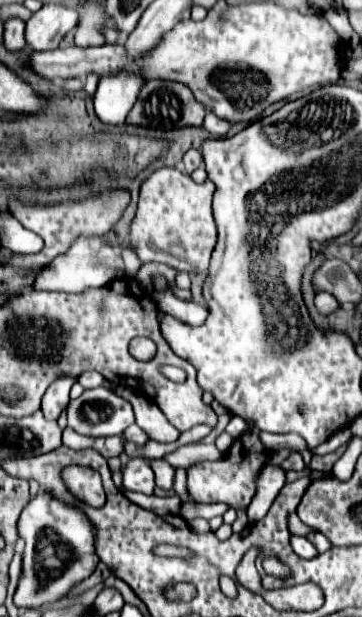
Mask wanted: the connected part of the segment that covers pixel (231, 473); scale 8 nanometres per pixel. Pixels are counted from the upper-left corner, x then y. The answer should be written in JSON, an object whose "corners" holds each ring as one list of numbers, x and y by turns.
{"corners":[[245,420,247,428,245,432,231,444,231,448,225,452,225,456,217,462,199,462,187,470,187,486,189,494,195,502,223,502,237,510,238,517,232,524,233,533,239,533,247,526,247,506,253,500,257,492,257,476,261,468,267,464,269,454,267,448,259,440,259,430,251,420]]}

